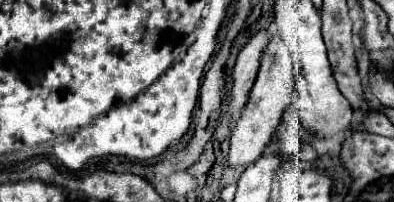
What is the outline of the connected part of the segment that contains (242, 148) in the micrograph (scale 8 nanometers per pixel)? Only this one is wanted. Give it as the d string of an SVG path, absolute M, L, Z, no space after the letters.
M272 36L262 60L260 60L260 70L258 78L252 86L248 106L244 108L244 114L240 122L236 122L236 128L230 138L230 164L232 166L249 166L256 162L268 144L272 142L272 136L280 124L280 116L284 108L292 102L292 92L294 92L294 82L290 84L290 74L292 74L292 56L288 54L288 48L284 46L280 36Z

